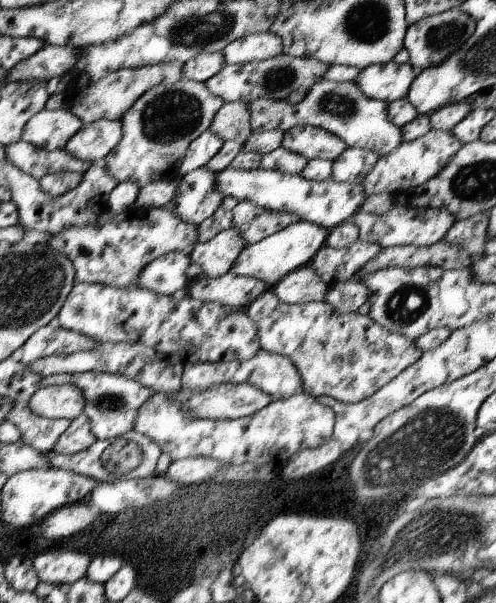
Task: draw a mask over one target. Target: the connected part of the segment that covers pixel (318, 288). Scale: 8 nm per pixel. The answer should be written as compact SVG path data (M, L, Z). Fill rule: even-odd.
M308 264L294 269L271 287L275 297L286 304L323 302L326 285Z

